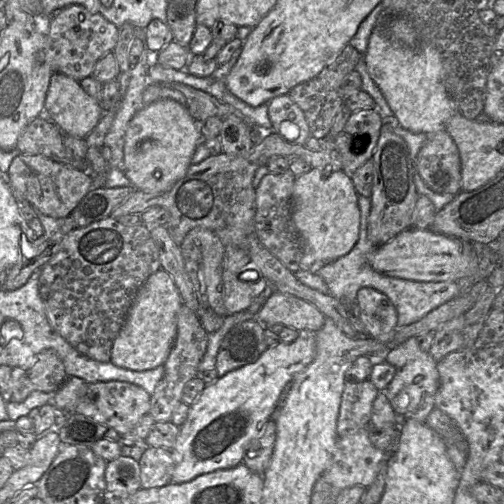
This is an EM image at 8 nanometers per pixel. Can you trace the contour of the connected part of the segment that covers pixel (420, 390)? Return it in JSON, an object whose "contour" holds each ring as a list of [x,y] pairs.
{"contour":[[[411,337],[392,348],[384,361],[394,366],[396,370],[392,381],[383,390],[396,414],[409,416],[426,396],[436,394],[439,386],[437,361],[429,352],[421,350],[416,337]]]}

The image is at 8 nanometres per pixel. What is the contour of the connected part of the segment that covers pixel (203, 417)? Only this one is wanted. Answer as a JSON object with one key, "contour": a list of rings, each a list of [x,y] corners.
{"contour":[[[299,332],[294,342],[279,342],[267,348],[256,361],[232,370],[206,385],[190,405],[187,419],[180,426],[172,450],[175,461],[172,483],[186,483],[200,475],[242,463],[247,445],[270,419],[285,385],[315,357],[316,332]]]}

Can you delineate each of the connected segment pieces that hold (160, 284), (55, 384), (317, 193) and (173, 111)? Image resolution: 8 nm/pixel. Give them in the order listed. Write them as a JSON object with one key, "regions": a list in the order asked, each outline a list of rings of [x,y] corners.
{"regions":[[[[163,269],[150,275],[136,293],[115,338],[110,362],[134,371],[151,370],[165,363],[177,334],[177,314],[183,301],[172,277]]],[[[52,349],[39,353],[36,363],[28,370],[13,367],[11,371],[11,399],[23,402],[33,391],[54,394],[67,380],[65,367]]],[[[312,168],[297,176],[292,191],[292,220],[302,240],[300,268],[317,271],[325,264],[348,254],[359,238],[358,194],[343,170],[322,172]]],[[[160,99],[139,110],[128,124],[122,170],[135,189],[163,193],[183,178],[196,147],[203,143],[199,123],[186,106],[172,99]]]]}

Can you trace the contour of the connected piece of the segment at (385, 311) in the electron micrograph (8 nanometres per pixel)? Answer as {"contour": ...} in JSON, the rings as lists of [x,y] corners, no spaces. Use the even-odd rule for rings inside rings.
{"contour":[[[364,287],[357,292],[356,303],[368,336],[390,343],[397,331],[397,311],[391,300],[374,288]]]}

